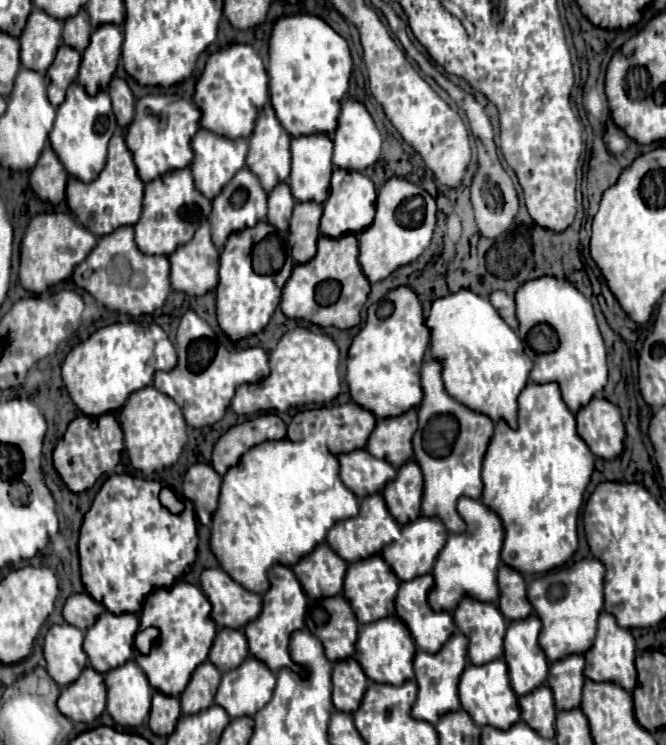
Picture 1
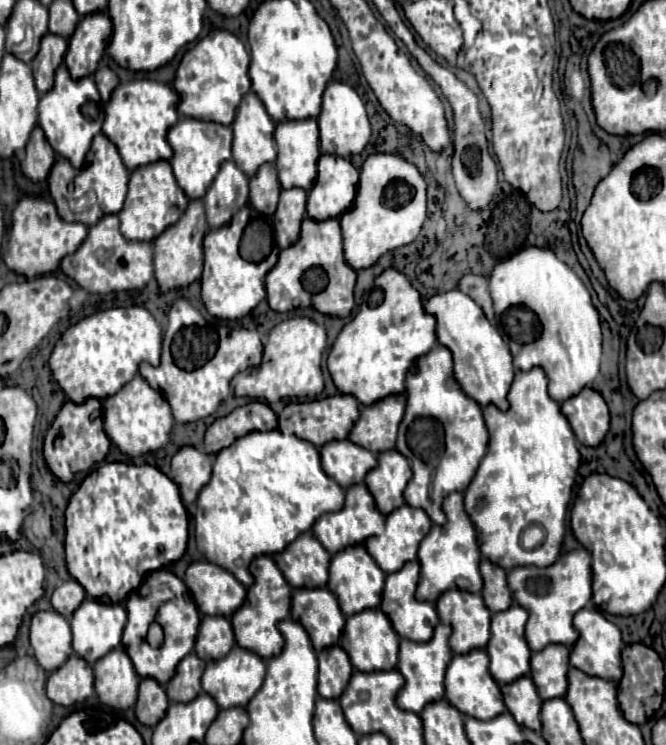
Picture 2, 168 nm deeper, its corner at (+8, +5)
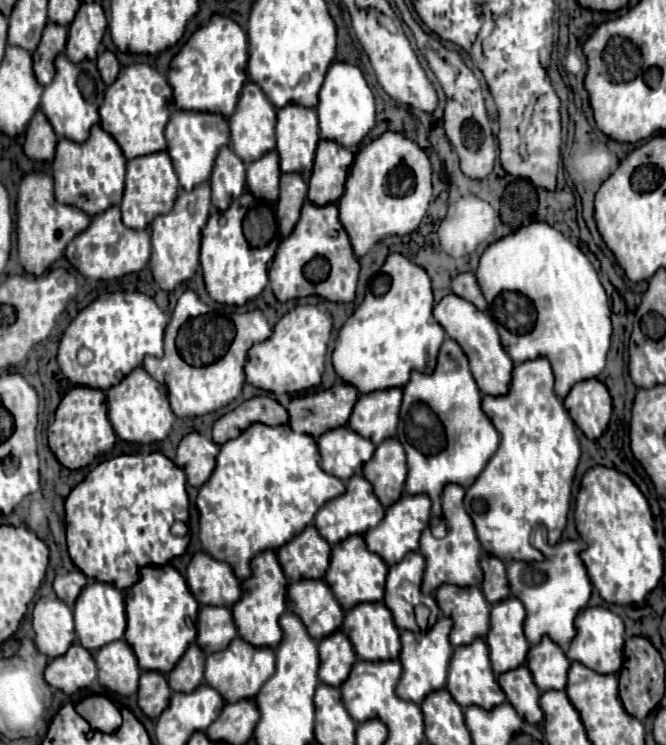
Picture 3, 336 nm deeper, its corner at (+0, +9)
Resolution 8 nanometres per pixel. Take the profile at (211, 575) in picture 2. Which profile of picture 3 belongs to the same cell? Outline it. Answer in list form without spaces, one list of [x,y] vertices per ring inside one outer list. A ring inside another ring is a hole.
[[[198,551],[186,567],[186,583],[190,593],[200,605],[232,607],[240,593],[240,581],[228,563],[212,559],[208,553]]]

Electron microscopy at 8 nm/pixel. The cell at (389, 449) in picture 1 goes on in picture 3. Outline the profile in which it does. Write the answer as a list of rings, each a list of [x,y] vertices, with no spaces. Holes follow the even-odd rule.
[[[382,389],[360,395],[348,419],[348,427],[378,445],[396,433],[400,403],[400,389]]]

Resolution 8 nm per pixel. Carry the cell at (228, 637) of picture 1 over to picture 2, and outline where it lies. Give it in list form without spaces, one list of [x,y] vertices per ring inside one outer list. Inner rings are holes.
[[[206,615],[204,621],[200,623],[194,651],[204,661],[222,659],[222,655],[230,653],[234,643],[236,641],[234,641],[234,631],[230,627],[230,619]]]

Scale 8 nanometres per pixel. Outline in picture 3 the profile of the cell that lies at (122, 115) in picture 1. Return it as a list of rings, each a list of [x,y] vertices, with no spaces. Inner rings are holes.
[[[104,49],[104,51],[98,53],[98,71],[100,71],[102,81],[106,85],[110,85],[116,79],[116,75],[120,71],[120,65],[118,65],[118,59],[116,59],[116,55],[112,51]]]

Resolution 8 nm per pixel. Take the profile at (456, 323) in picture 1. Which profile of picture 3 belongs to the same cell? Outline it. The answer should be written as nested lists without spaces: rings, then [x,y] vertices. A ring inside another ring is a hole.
[[[450,293],[446,295],[436,307],[434,307],[434,319],[444,327],[446,335],[452,337],[466,353],[470,361],[470,371],[476,379],[478,389],[484,395],[506,395],[510,387],[510,371],[512,371],[512,359],[502,351],[502,343],[498,339],[498,331],[494,327],[494,321],[478,311],[472,303],[466,299]]]

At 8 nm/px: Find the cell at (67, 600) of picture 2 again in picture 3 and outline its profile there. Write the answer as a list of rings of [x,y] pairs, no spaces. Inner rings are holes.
[[[74,569],[74,571],[66,573],[66,575],[56,575],[56,579],[54,579],[54,591],[56,591],[56,595],[58,595],[68,607],[74,605],[76,597],[80,595],[80,591],[82,591],[86,585],[88,585],[88,579],[86,579],[86,575],[82,575],[82,571],[78,571],[78,569]]]

